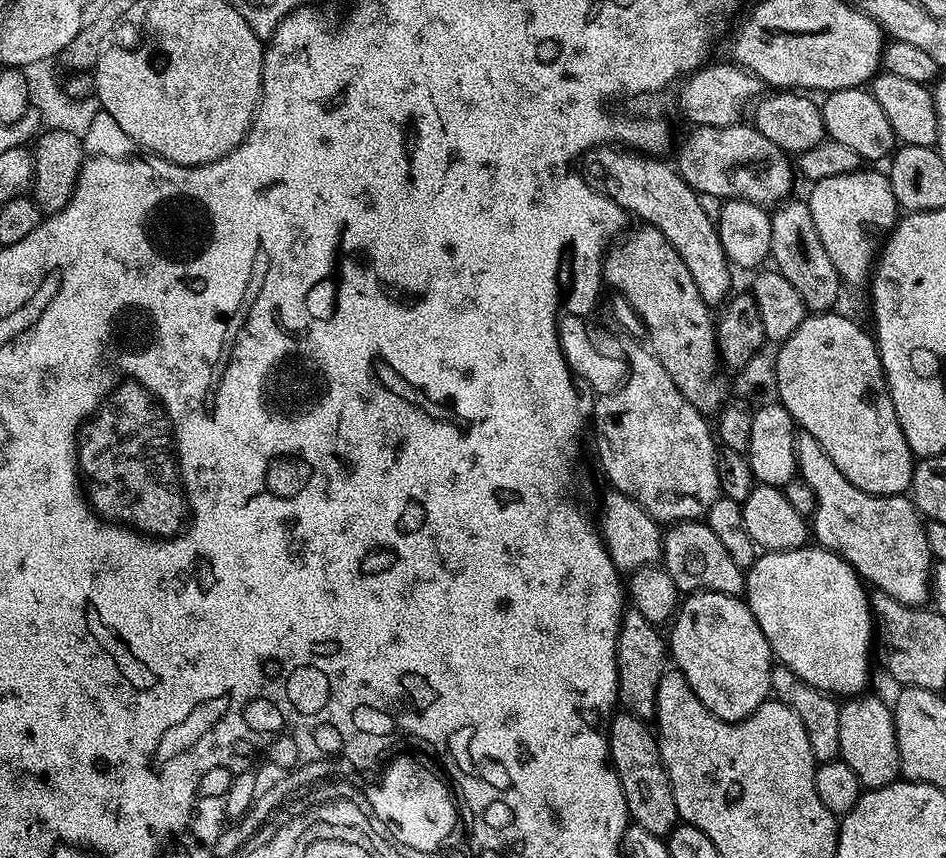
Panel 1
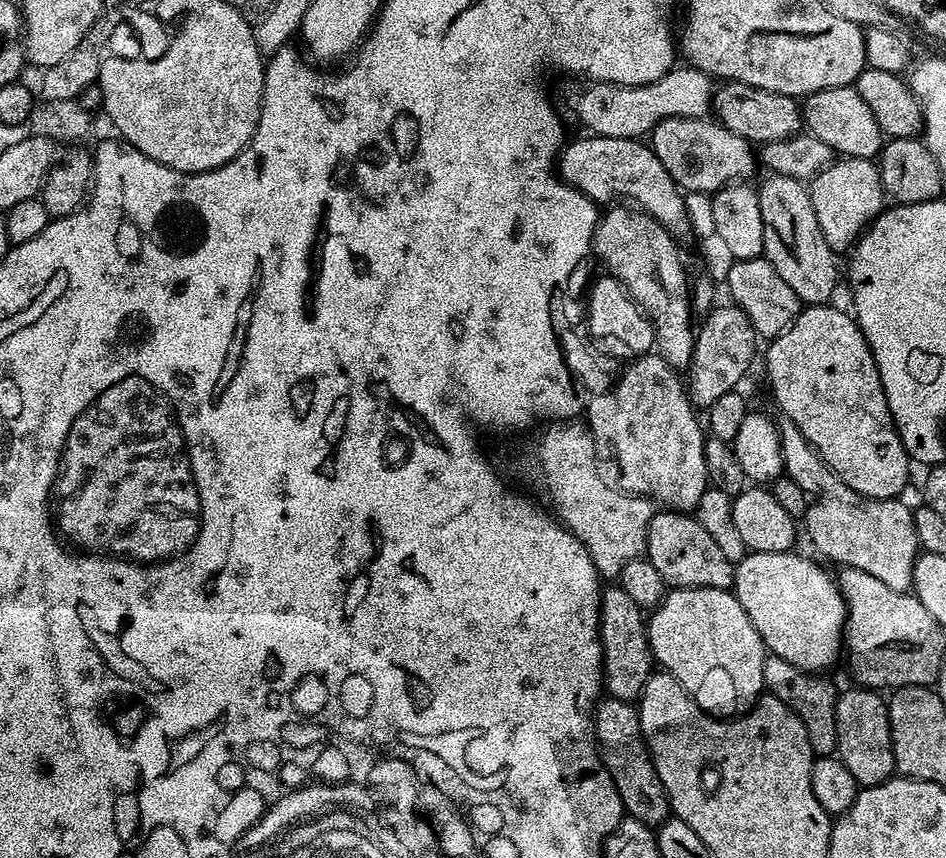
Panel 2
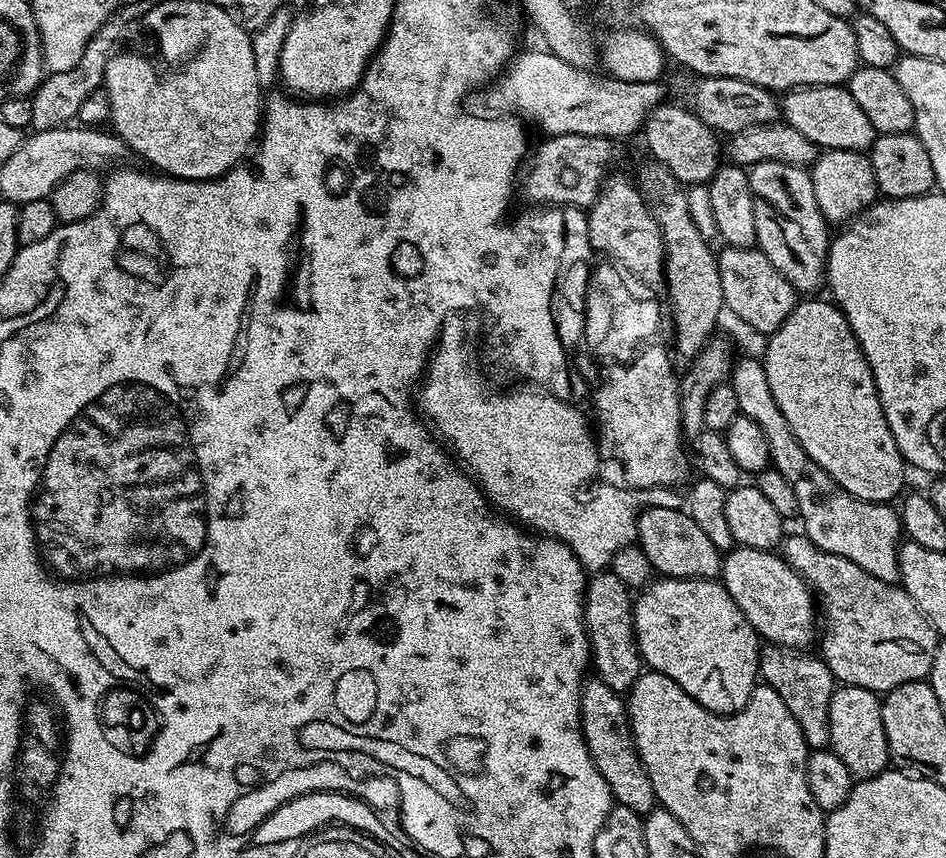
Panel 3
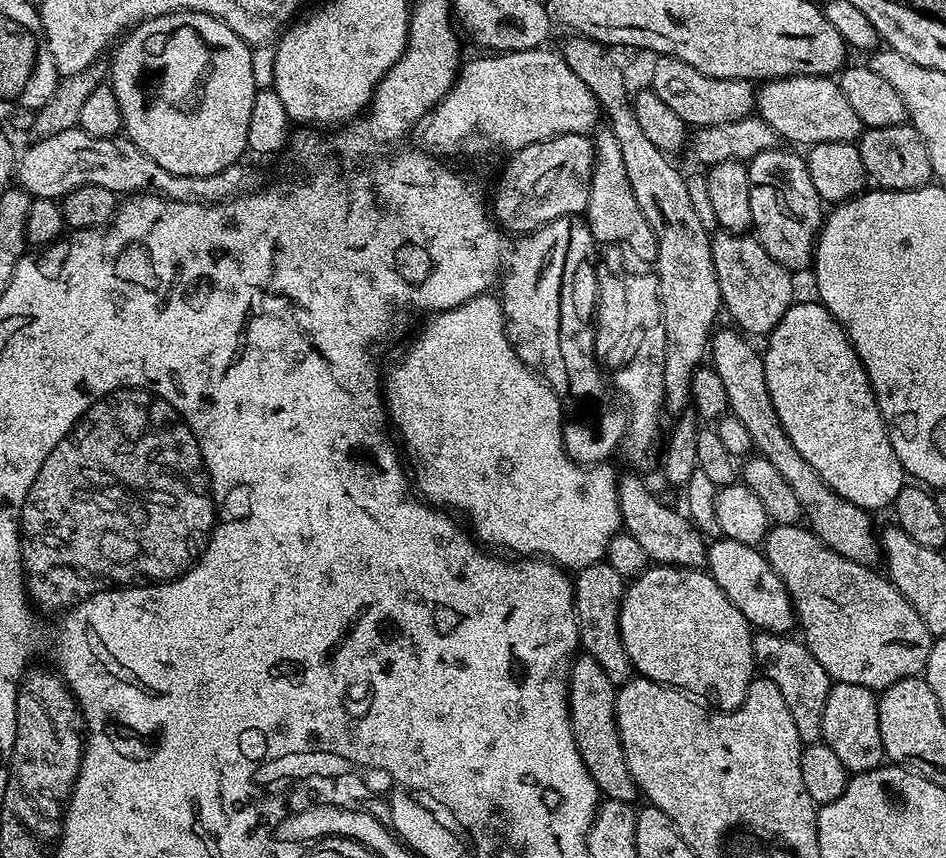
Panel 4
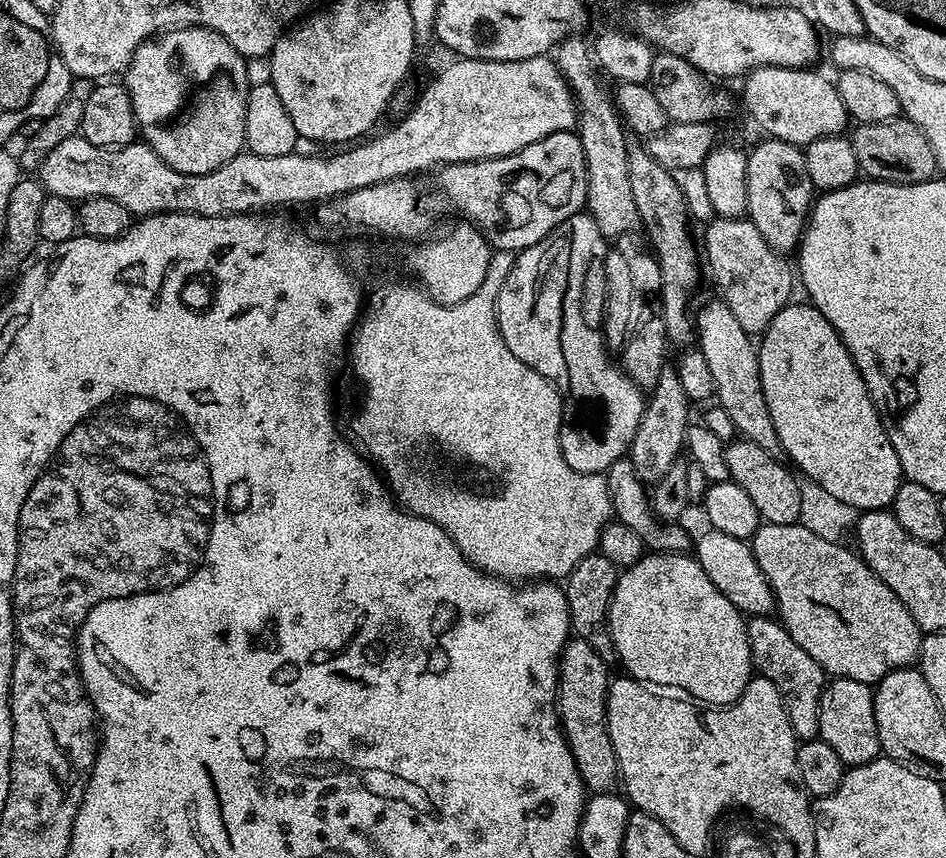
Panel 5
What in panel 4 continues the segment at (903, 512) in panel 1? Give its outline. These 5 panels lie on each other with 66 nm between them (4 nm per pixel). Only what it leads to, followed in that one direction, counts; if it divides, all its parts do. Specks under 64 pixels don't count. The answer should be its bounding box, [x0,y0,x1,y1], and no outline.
[710,327,882,566]

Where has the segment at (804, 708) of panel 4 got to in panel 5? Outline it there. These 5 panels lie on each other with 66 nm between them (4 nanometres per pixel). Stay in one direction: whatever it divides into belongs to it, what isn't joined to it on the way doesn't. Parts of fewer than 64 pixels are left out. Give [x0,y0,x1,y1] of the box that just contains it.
[748,616,826,741]

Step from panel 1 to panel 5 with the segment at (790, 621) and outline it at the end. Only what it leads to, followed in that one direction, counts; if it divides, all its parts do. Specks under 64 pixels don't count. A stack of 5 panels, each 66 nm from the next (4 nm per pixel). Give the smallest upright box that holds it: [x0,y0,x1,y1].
[694,530,776,615]

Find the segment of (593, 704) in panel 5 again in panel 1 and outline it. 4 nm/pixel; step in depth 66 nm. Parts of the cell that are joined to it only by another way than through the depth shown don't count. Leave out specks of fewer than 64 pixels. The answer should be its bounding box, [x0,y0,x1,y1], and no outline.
[606,710,678,837]

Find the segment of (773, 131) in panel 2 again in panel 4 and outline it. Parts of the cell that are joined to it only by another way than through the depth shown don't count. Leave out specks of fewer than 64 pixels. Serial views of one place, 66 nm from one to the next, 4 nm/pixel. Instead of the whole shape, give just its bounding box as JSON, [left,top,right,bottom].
[651,56,757,129]

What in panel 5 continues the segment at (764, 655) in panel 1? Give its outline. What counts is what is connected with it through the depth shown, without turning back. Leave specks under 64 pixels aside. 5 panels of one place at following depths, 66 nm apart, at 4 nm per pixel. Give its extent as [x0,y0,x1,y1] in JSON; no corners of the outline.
[608,551,754,706]

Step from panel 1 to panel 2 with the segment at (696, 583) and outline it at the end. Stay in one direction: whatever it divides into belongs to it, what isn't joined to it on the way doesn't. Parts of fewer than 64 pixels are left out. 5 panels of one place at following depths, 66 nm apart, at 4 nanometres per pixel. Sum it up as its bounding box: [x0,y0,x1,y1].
[646,511,736,589]

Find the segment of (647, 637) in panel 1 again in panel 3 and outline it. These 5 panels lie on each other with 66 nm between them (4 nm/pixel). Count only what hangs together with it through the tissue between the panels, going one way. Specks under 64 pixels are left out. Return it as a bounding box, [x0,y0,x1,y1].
[584,570,646,694]

